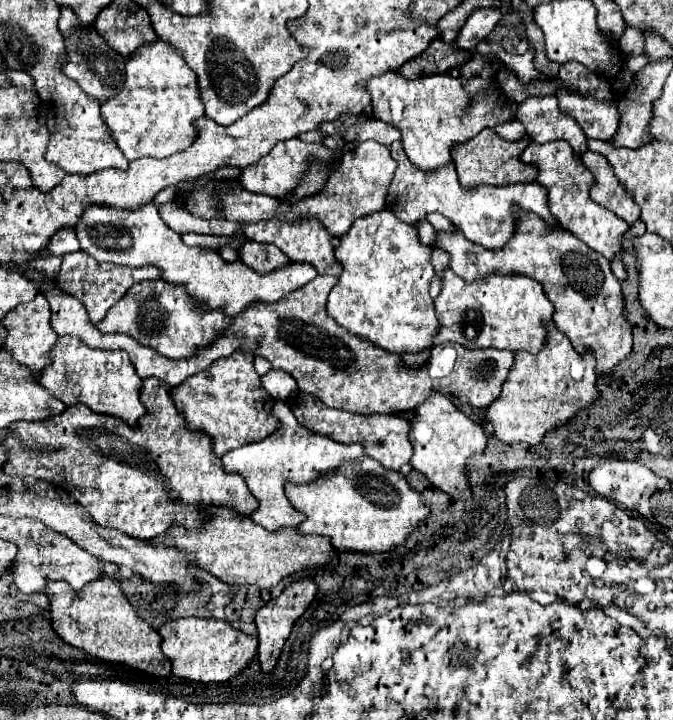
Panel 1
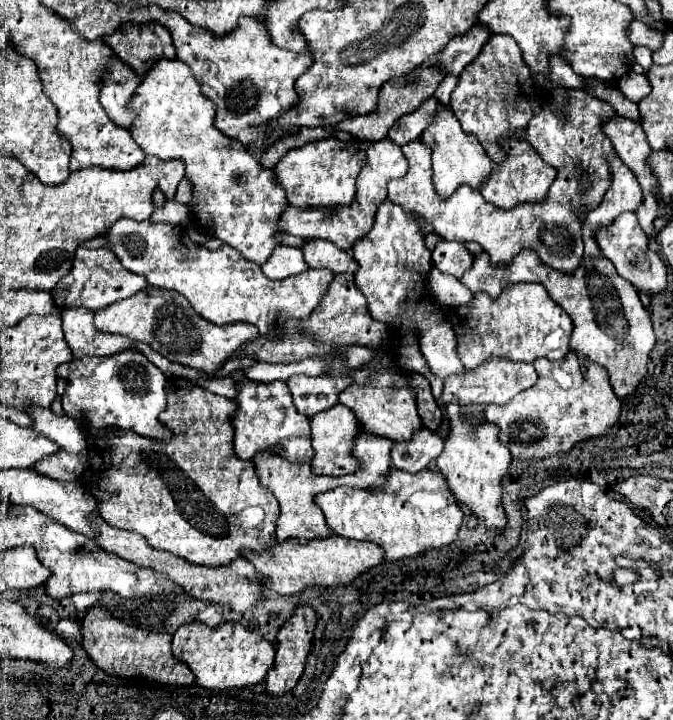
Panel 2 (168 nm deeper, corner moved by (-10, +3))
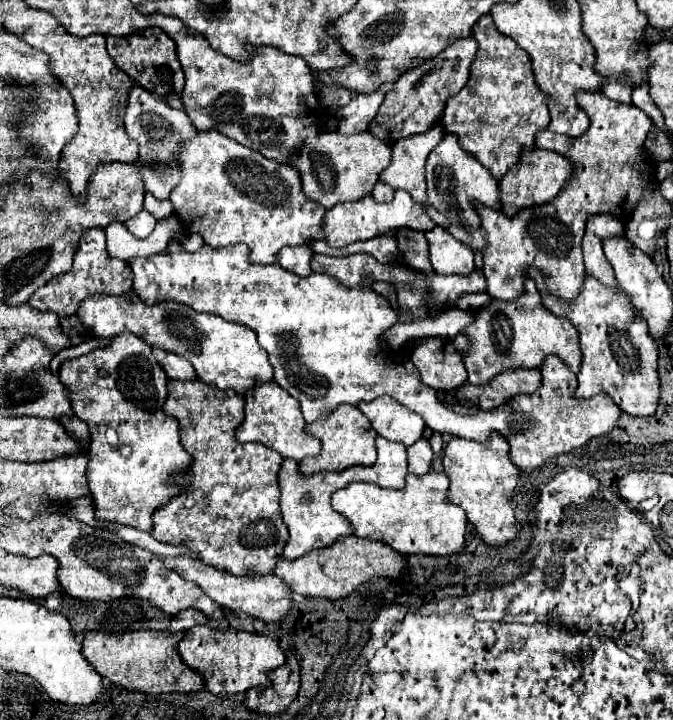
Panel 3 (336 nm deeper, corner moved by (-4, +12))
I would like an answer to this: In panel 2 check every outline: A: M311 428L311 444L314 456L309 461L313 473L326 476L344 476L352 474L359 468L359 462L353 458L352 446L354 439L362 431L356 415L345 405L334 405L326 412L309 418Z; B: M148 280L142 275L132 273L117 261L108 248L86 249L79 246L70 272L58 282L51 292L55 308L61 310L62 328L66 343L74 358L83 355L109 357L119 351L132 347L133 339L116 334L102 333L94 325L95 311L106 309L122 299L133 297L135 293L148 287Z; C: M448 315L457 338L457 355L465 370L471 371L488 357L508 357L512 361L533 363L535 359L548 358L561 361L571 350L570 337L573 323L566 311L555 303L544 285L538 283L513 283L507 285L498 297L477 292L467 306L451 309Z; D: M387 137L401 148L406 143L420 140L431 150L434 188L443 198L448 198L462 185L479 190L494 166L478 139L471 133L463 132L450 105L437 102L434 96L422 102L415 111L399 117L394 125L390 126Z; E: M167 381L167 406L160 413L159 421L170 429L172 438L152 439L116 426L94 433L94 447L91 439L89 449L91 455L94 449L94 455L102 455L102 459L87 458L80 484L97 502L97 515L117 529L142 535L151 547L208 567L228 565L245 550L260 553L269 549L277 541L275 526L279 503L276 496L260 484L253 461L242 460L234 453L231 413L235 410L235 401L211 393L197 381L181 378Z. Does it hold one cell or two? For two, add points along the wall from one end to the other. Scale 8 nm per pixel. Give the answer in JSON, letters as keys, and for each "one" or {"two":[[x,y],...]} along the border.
{"A":"one","B":{"two":[[61,310],[70,306],[83,306],[94,312]]},"C":"one","D":{"two":[[437,102],[433,118],[419,135],[419,139]]},"E":"one"}

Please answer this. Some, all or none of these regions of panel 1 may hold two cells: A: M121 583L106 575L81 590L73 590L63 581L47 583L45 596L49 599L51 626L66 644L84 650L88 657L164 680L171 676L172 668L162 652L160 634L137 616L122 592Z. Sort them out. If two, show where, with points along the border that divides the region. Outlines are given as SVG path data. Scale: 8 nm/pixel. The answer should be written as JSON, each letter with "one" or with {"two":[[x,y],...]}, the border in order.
{"A":"one"}

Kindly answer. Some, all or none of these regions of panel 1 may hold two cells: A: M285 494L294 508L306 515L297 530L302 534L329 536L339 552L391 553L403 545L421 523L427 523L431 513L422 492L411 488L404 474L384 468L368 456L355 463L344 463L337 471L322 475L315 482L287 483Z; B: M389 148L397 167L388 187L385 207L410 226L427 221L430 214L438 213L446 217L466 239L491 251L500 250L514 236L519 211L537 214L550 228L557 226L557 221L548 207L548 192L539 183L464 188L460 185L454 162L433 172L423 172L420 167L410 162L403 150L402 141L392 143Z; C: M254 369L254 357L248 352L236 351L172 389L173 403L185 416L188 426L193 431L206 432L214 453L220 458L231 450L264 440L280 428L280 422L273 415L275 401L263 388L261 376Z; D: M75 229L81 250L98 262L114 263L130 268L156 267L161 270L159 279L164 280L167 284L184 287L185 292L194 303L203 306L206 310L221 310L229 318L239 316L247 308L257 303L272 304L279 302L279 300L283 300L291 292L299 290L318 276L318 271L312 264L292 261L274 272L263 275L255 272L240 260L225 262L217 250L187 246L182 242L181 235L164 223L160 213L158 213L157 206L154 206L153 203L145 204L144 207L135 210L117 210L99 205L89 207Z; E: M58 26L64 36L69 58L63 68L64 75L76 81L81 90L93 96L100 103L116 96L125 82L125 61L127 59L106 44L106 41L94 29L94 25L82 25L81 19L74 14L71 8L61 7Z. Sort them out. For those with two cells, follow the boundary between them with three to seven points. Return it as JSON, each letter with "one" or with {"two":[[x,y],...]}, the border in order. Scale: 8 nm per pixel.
{"A":"one","B":"one","C":"one","D":"one","E":"one"}

